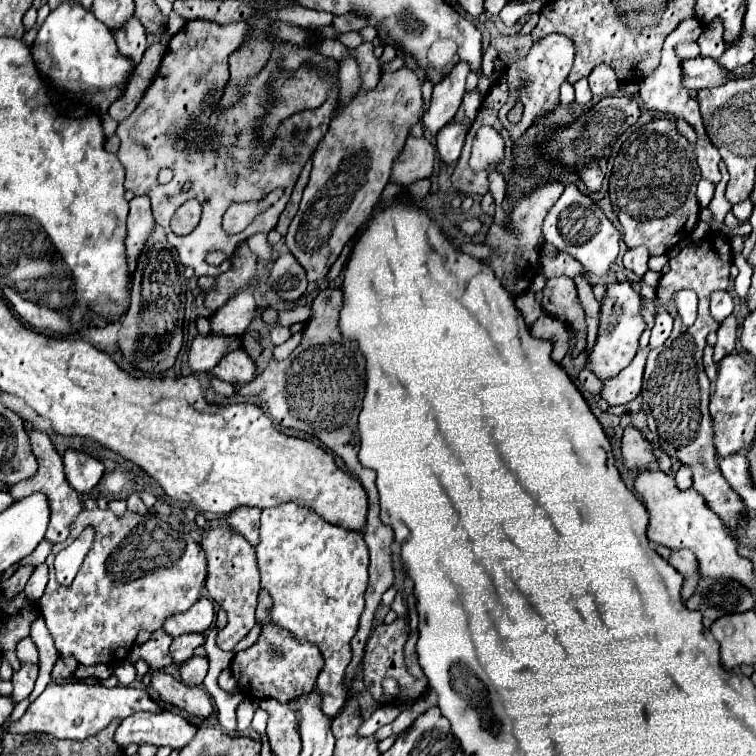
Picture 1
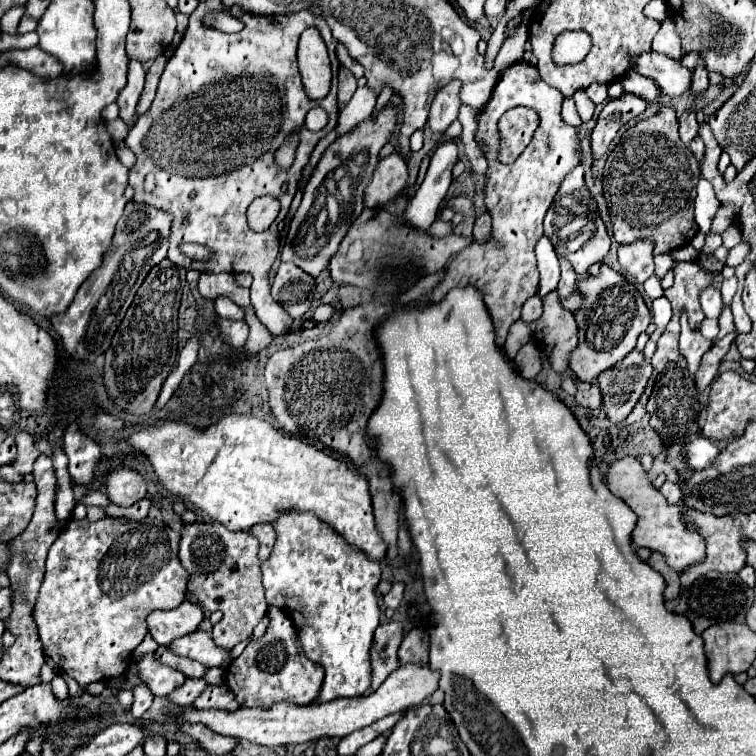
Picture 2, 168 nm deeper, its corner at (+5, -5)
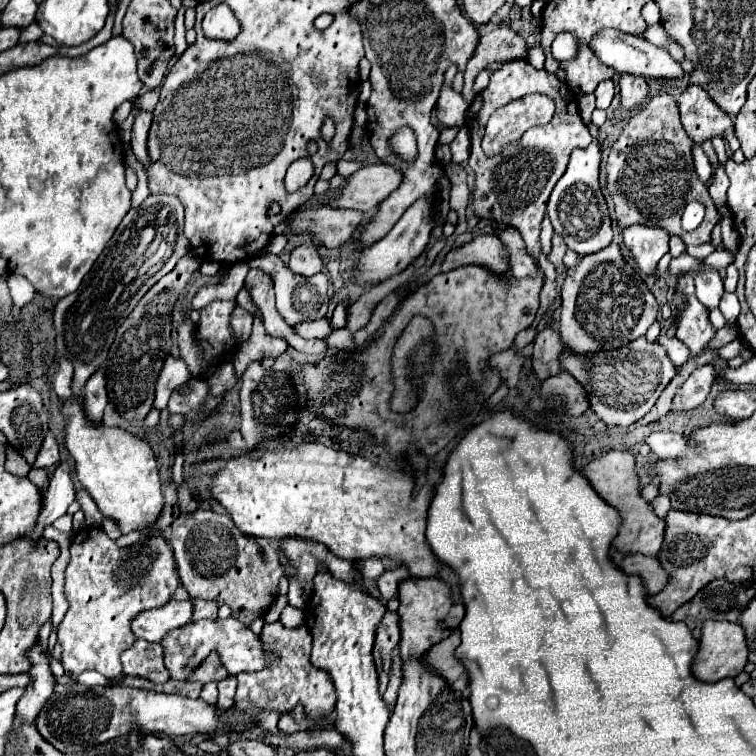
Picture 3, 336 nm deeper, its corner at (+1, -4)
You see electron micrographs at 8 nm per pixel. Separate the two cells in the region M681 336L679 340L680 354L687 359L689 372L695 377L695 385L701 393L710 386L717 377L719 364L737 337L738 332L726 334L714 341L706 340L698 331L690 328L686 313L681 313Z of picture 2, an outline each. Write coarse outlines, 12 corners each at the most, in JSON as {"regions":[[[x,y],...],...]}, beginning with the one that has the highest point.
{"regions":[[[681,313],[680,354],[694,375],[712,345]],[[726,334],[703,355],[695,385],[701,393],[717,377],[719,364],[737,337]]]}

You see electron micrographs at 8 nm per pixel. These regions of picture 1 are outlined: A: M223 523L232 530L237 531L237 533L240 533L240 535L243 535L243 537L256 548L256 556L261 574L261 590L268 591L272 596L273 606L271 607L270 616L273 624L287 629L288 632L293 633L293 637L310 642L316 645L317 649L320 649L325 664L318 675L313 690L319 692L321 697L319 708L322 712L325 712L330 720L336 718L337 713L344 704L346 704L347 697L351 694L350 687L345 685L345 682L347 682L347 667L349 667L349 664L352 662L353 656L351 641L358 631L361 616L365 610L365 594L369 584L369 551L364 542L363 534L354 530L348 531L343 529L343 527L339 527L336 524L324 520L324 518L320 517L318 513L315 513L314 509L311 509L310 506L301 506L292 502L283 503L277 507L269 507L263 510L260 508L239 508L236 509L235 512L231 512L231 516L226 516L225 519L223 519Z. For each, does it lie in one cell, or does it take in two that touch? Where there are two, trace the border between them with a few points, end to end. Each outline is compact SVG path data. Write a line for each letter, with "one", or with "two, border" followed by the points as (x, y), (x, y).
A: two, border (263, 510), (260, 513), (259, 541), (256, 547)

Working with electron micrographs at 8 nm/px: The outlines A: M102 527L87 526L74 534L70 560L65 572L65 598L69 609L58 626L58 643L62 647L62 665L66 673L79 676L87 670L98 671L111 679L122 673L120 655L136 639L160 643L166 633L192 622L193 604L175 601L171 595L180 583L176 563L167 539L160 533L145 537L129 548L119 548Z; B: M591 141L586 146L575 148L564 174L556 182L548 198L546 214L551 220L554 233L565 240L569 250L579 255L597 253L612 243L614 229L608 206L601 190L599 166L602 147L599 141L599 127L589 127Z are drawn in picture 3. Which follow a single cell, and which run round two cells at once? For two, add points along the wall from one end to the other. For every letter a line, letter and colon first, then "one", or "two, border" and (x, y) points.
A: two, border (171, 598), (160, 606), (139, 612), (130, 621), (131, 631), (136, 638)
B: one

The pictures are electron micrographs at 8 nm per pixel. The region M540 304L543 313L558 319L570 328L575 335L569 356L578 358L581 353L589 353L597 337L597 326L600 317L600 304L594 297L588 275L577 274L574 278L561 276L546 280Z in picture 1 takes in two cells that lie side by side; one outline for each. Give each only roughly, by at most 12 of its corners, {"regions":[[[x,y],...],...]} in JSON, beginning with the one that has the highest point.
{"regions":[[[588,275],[573,278],[584,308],[589,353],[597,337],[600,304],[594,297]],[[573,278],[546,280],[540,304],[575,335],[569,356],[587,346],[585,311]]]}

